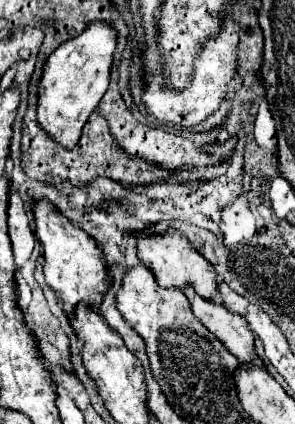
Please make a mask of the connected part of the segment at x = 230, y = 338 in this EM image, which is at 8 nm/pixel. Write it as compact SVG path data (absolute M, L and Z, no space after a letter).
M186 287L184 295L188 297L194 315L204 323L204 327L214 333L232 355L244 363L250 363L254 355L254 335L248 329L246 319L228 311L220 303L208 303L208 299L200 299L192 287Z

